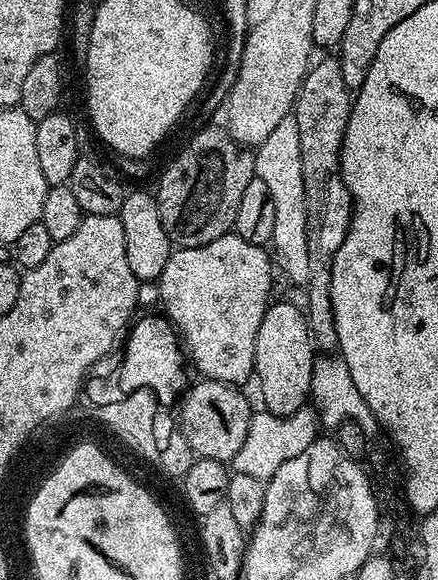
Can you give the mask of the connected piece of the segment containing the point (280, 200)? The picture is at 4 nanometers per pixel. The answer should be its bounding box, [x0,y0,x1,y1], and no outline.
[254,114,310,285]

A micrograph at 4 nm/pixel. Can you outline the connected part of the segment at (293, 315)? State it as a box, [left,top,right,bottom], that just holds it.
[254,303,315,416]

